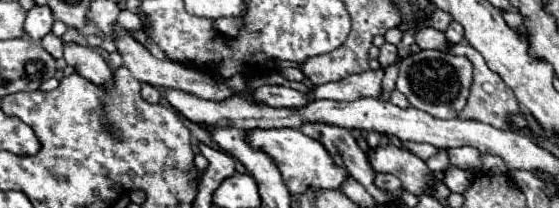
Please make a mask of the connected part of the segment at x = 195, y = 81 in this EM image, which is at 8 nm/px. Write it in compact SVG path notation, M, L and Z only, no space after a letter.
M118 23L114 25L114 31L110 37L112 37L120 57L124 59L124 67L142 83L150 83L150 85L160 87L160 89L182 89L184 93L194 93L196 97L202 97L206 101L226 101L226 97L234 97L234 93L238 93L236 89L230 89L228 85L214 81L208 73L202 73L202 71L196 71L190 67L182 67L182 65L172 63L172 61L156 59L144 45L140 45L132 35L128 35L128 31L122 29Z

